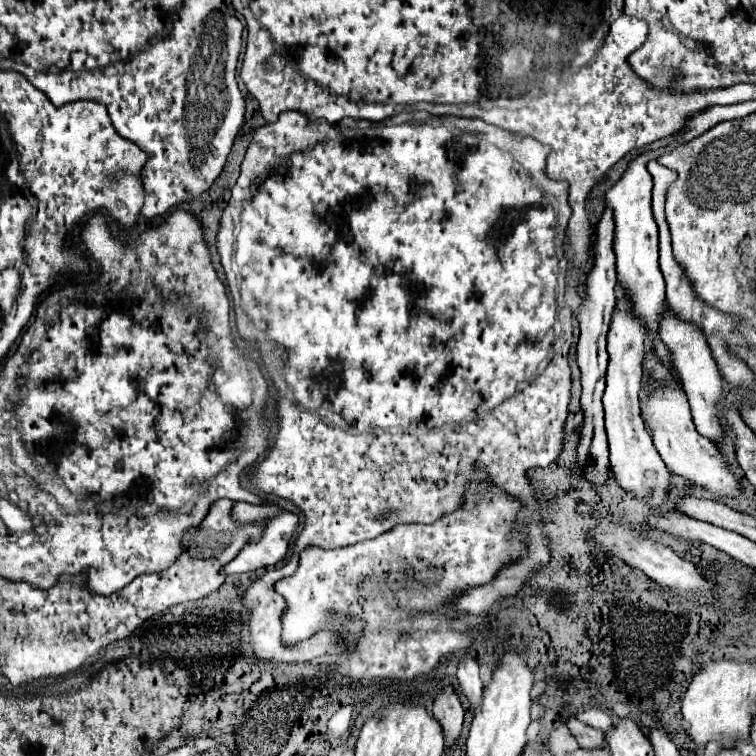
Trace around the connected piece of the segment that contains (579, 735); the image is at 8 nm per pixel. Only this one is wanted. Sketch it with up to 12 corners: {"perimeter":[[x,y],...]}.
{"perimeter":[[568,720],[568,730],[582,748],[598,748],[604,732]]}

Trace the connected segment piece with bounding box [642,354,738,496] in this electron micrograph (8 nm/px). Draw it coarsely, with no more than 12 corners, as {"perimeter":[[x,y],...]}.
{"perimeter":[[644,354],[642,418],[666,468],[718,494],[738,482],[698,434],[670,370]]}

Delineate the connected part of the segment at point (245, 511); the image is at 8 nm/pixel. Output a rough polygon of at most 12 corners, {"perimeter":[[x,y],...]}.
{"perimeter":[[236,502],[242,522],[266,516],[262,540],[248,544],[226,574],[272,568],[286,558],[296,514],[278,506]]}

